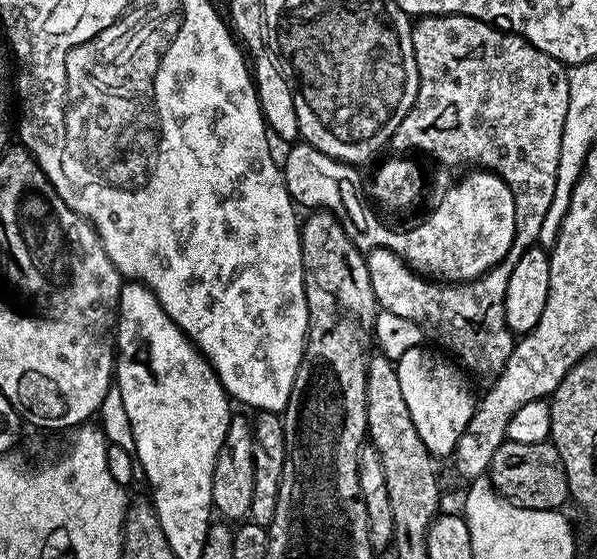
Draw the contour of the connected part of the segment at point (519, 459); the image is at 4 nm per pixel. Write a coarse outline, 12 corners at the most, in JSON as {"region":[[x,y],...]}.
{"region":[[504,440],[489,476],[500,496],[554,512],[571,495],[550,442]]}

